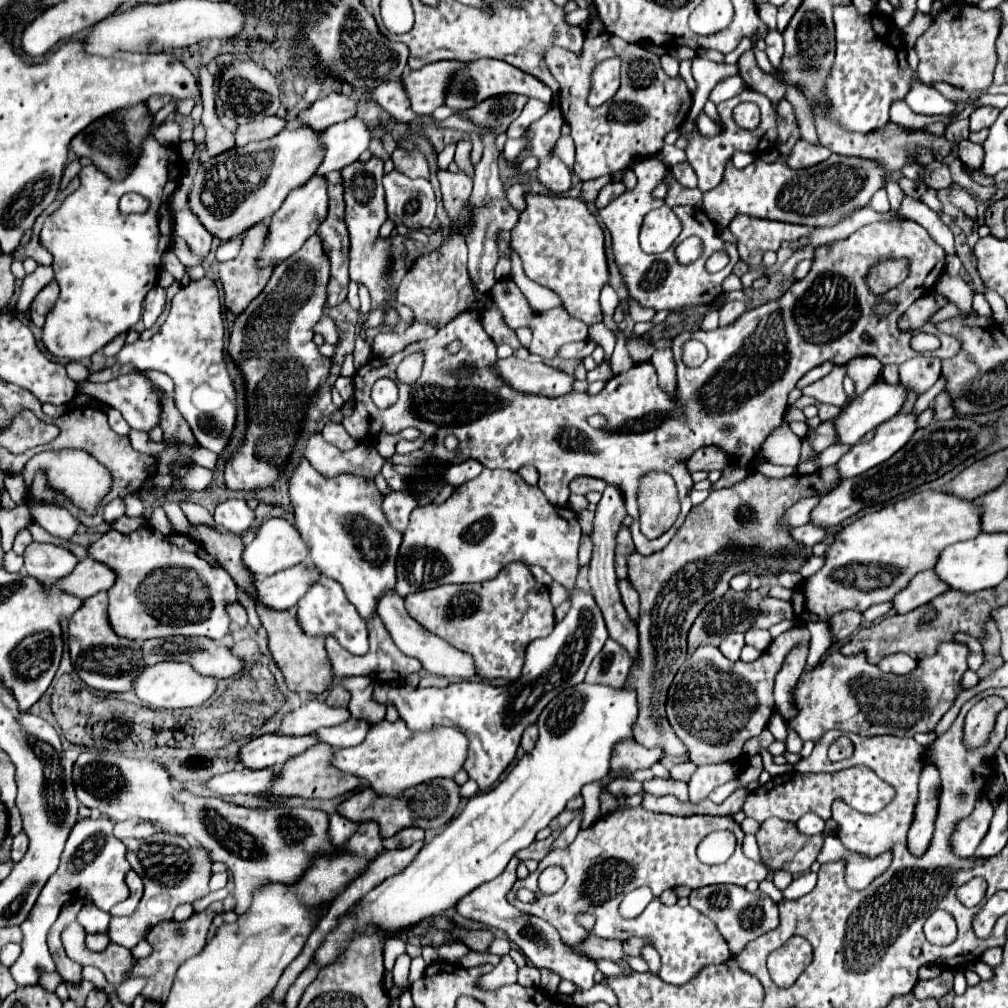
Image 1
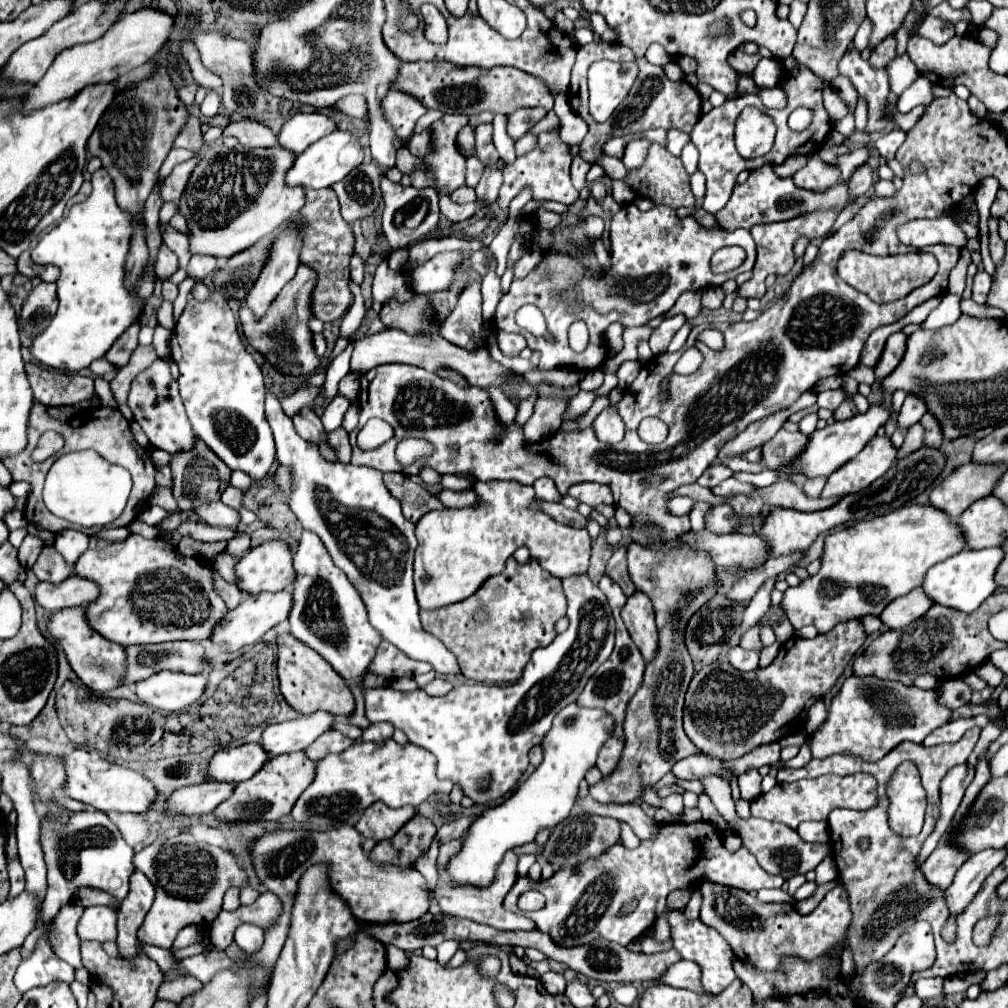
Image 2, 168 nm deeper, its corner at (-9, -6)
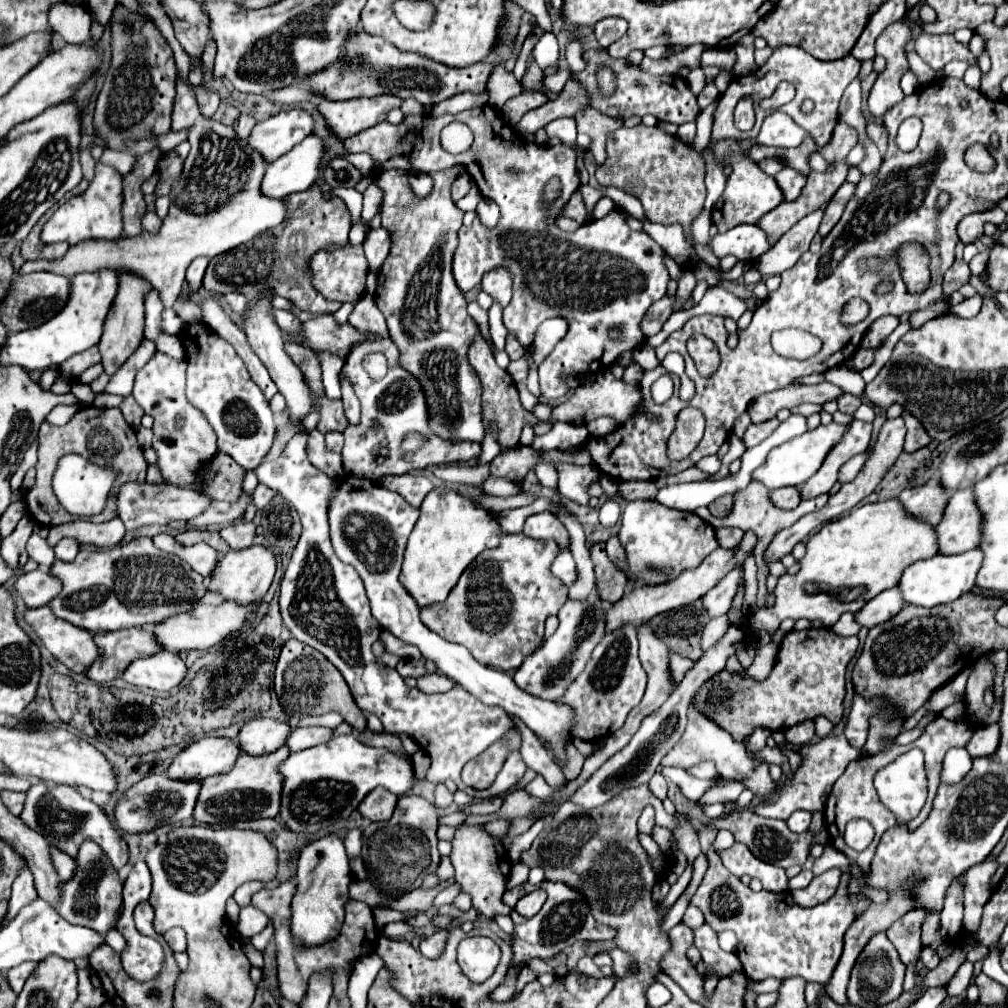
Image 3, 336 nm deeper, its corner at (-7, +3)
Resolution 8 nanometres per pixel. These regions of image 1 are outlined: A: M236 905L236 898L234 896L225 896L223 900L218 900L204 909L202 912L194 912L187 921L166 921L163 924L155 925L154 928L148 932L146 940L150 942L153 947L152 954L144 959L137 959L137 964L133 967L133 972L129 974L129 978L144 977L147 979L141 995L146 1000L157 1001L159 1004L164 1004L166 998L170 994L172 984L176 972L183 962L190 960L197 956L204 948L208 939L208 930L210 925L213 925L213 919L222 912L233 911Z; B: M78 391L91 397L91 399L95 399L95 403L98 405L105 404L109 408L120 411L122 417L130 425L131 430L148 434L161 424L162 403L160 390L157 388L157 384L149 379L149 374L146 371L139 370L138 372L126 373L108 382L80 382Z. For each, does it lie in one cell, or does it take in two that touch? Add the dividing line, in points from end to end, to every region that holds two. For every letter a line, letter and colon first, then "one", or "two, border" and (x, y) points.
A: one
B: one

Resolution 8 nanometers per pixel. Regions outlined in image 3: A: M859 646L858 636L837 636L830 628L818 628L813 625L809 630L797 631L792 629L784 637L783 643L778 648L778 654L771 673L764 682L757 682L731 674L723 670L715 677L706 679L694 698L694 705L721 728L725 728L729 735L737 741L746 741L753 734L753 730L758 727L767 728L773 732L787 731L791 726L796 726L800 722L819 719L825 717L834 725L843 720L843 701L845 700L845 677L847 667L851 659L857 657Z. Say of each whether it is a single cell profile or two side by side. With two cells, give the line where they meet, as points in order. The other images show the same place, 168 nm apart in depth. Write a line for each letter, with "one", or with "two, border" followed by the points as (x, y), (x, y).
A: one

